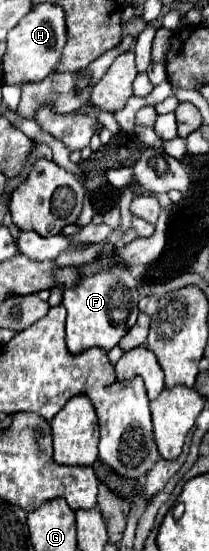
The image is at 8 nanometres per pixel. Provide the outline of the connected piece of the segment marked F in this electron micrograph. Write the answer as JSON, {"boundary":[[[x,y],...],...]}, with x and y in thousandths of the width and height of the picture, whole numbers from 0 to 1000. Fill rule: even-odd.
{"boundary":[[[507,446],[478,461],[478,494],[450,501],[392,501],[383,515],[306,526],[306,555],[325,563],[316,581],[316,624],[344,642],[411,639],[421,632],[536,635],[574,613],[651,588],[660,577],[660,526],[651,505],[612,486],[555,479],[536,468],[536,446]]]}

